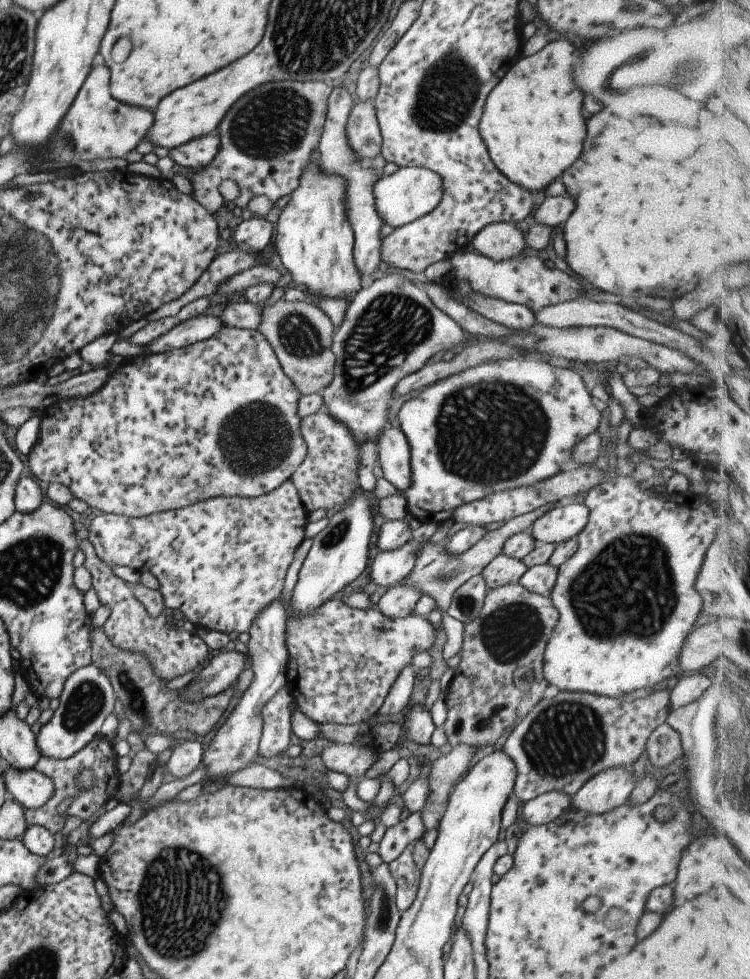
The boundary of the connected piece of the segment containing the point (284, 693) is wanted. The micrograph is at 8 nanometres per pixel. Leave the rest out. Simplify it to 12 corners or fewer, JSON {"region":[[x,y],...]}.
{"region":[[280,688],[262,708],[259,754],[279,756],[293,740],[290,704]]}

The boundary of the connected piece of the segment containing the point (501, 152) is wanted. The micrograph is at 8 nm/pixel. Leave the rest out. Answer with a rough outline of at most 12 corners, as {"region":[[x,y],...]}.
{"region":[[550,41],[490,91],[480,136],[536,193],[586,136],[576,47]]}

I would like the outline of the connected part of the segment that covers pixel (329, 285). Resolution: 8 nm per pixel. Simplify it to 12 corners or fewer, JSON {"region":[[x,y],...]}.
{"region":[[312,158],[275,251],[314,298],[365,285],[346,180]]}

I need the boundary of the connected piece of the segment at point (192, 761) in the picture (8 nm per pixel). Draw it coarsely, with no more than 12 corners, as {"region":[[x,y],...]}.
{"region":[[197,740],[173,748],[164,765],[167,777],[184,778],[202,764]]}

